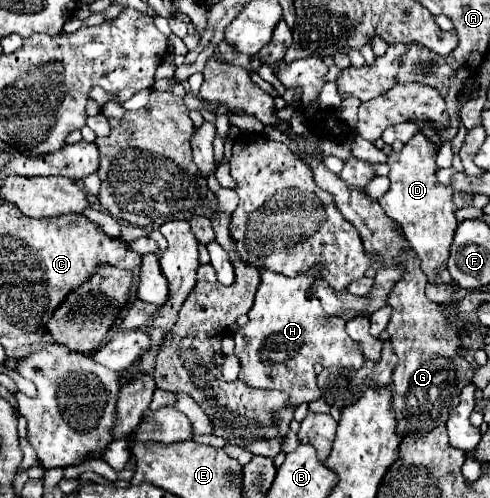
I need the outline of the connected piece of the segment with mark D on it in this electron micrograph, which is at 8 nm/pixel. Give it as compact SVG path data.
M423 134L413 136L401 152L393 152L387 158L389 166L389 190L379 198L381 208L389 218L393 218L405 232L409 244L421 258L421 270L427 274L433 284L453 284L453 278L447 270L447 258L451 242L457 230L455 206L453 206L453 188L439 184L435 176L435 154L437 148Z

